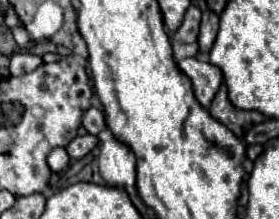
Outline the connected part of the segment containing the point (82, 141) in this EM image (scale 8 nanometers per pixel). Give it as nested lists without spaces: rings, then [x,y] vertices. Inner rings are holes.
[[[92,134],[78,136],[66,146],[66,152],[70,154],[70,158],[84,158],[88,152],[92,152],[96,148],[96,144],[98,144],[98,138]]]

